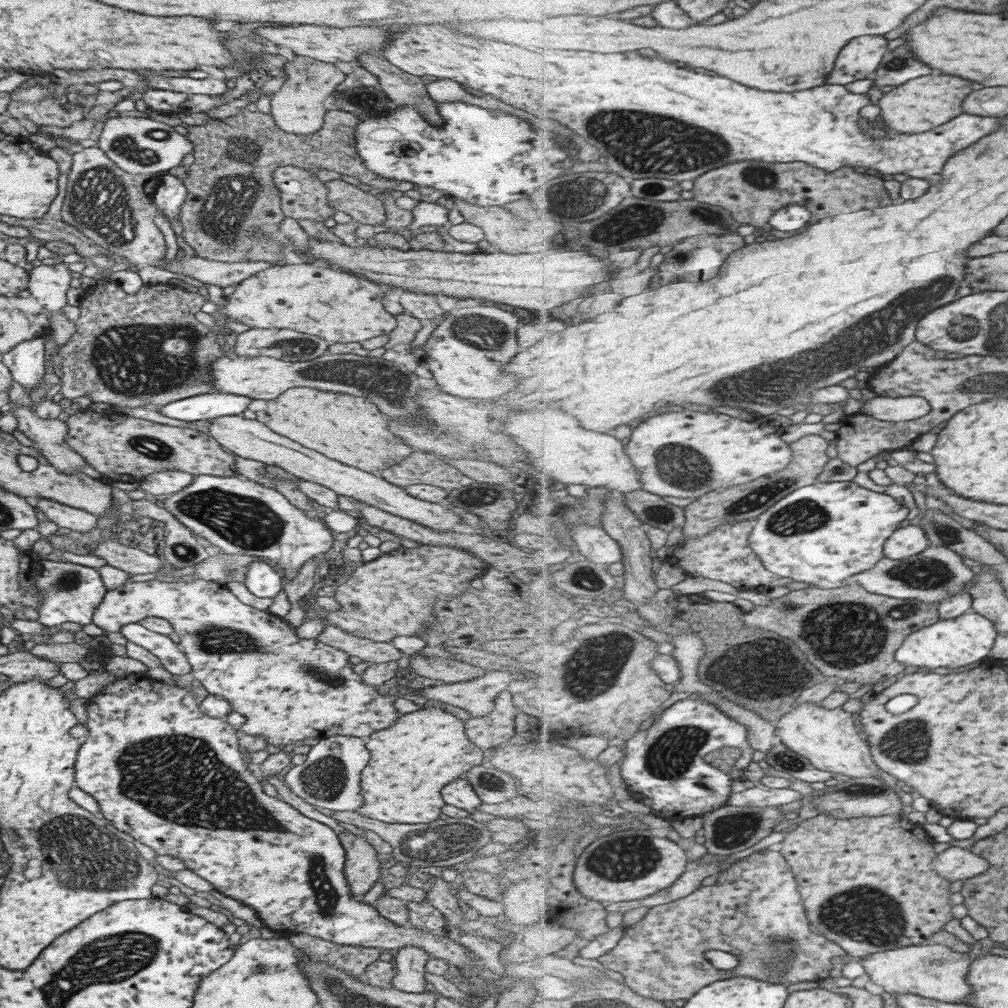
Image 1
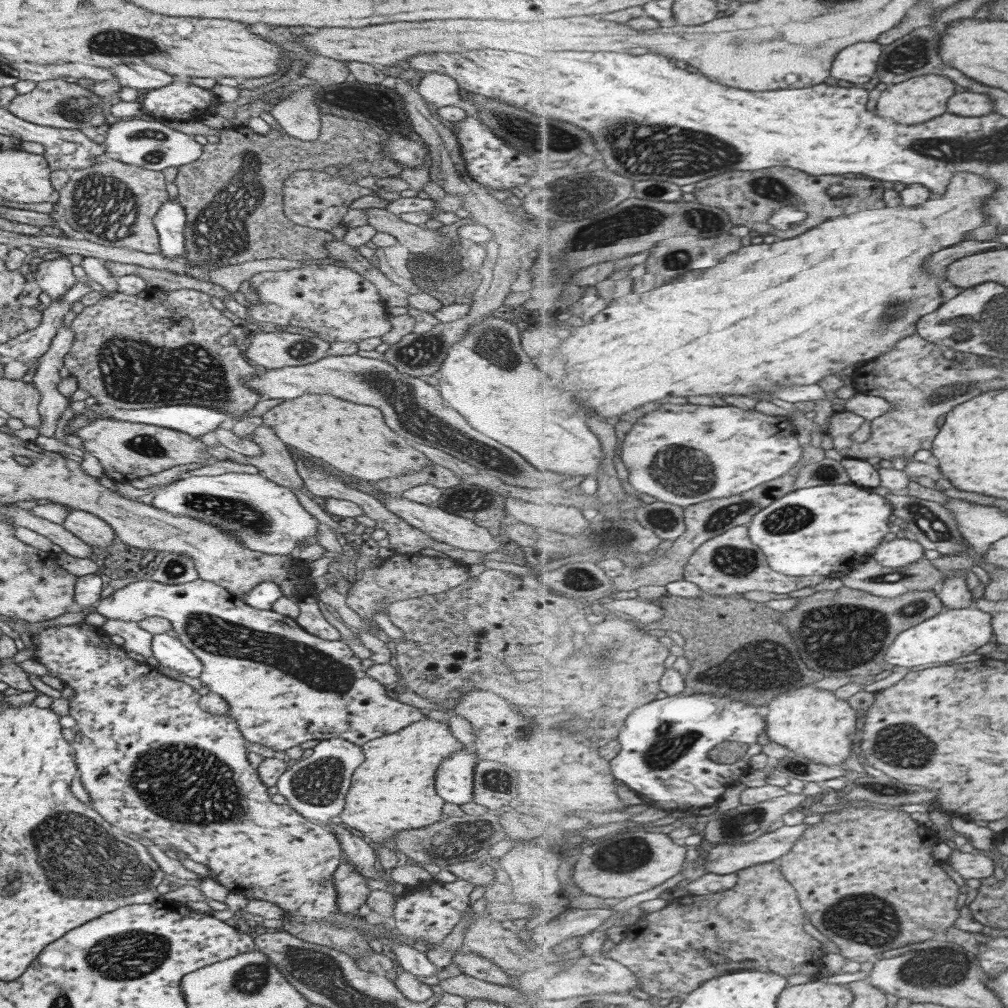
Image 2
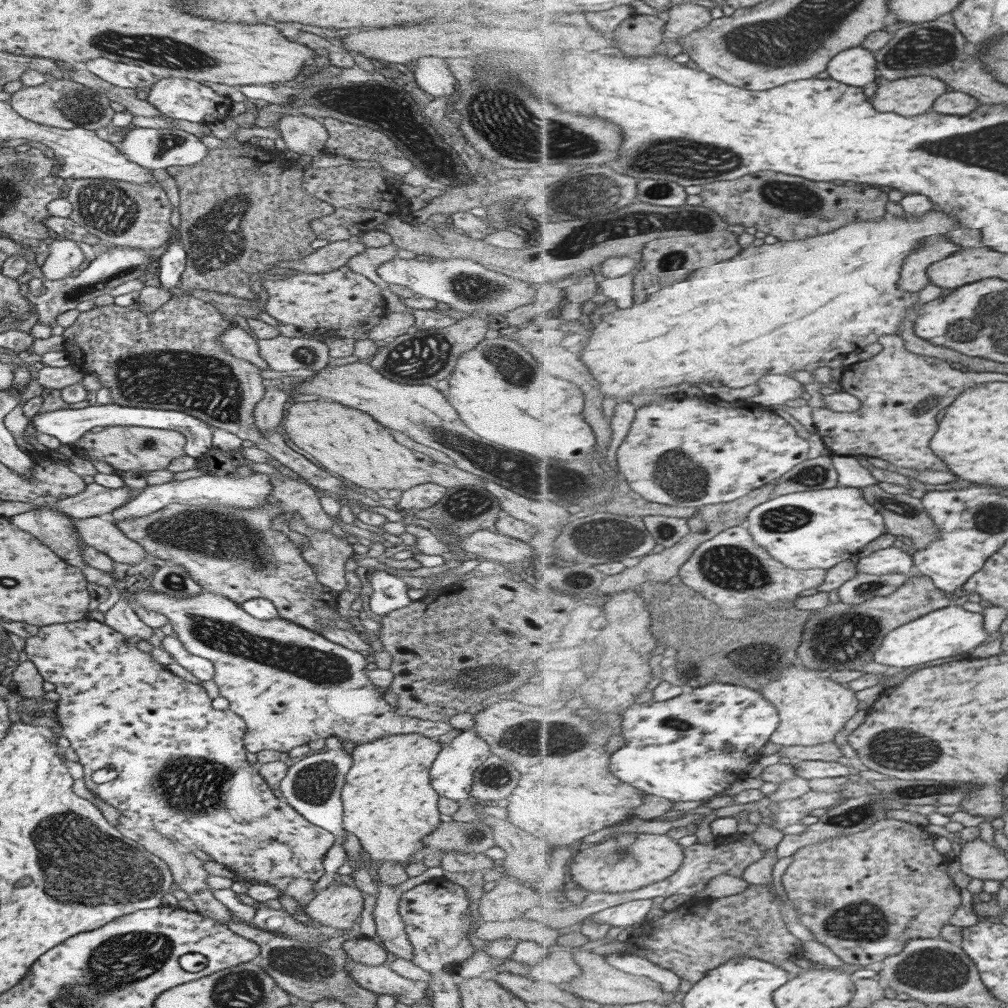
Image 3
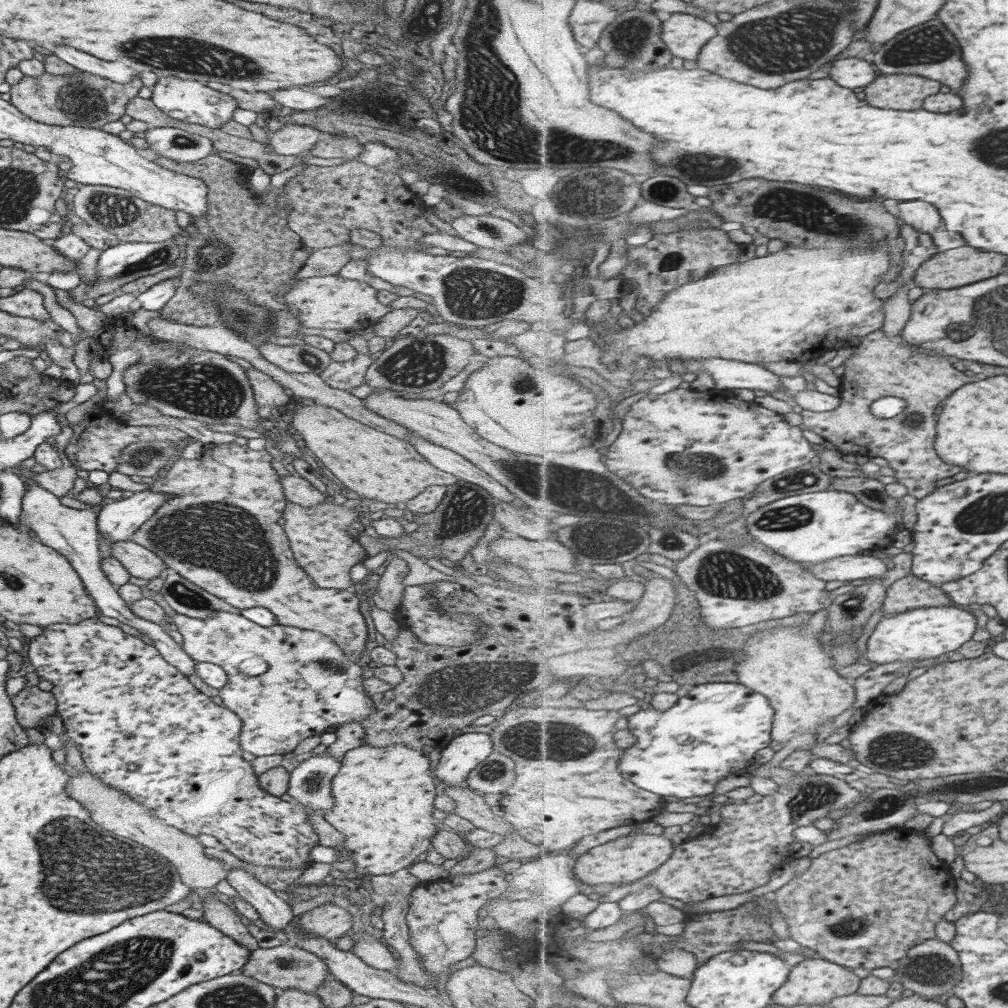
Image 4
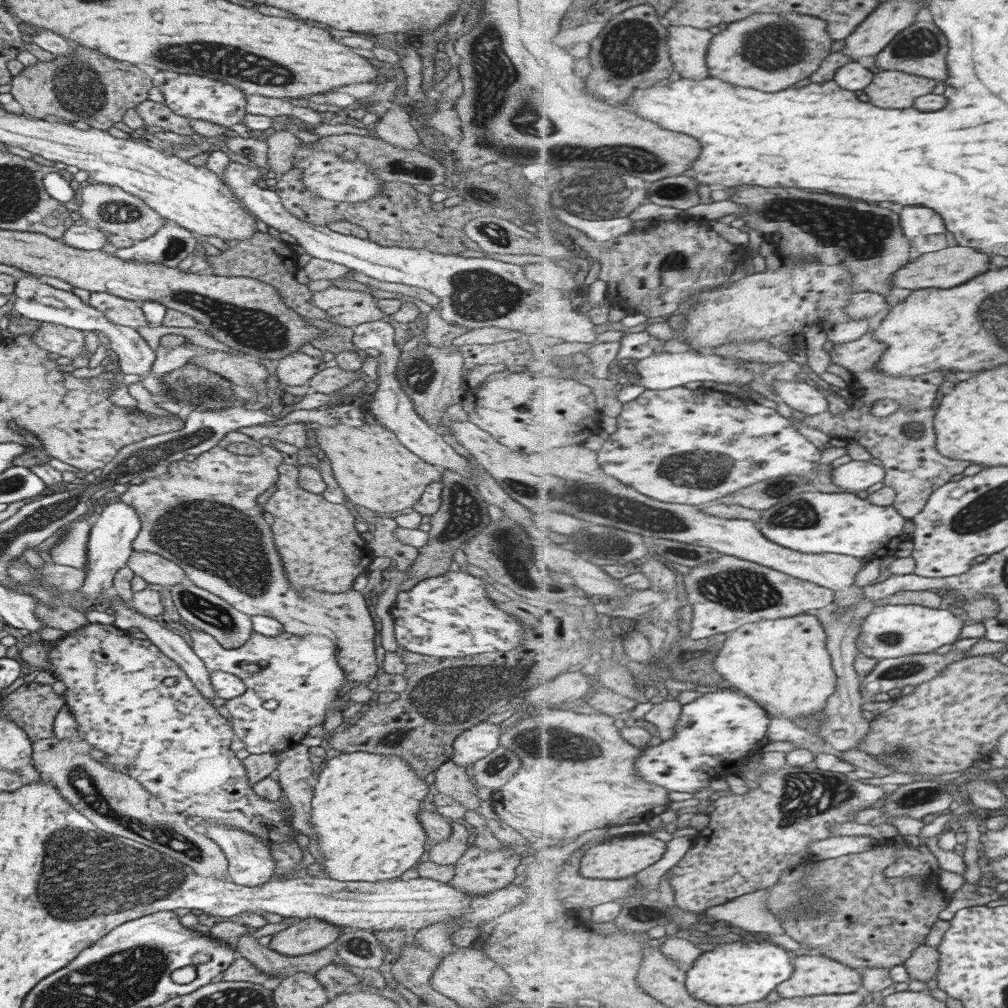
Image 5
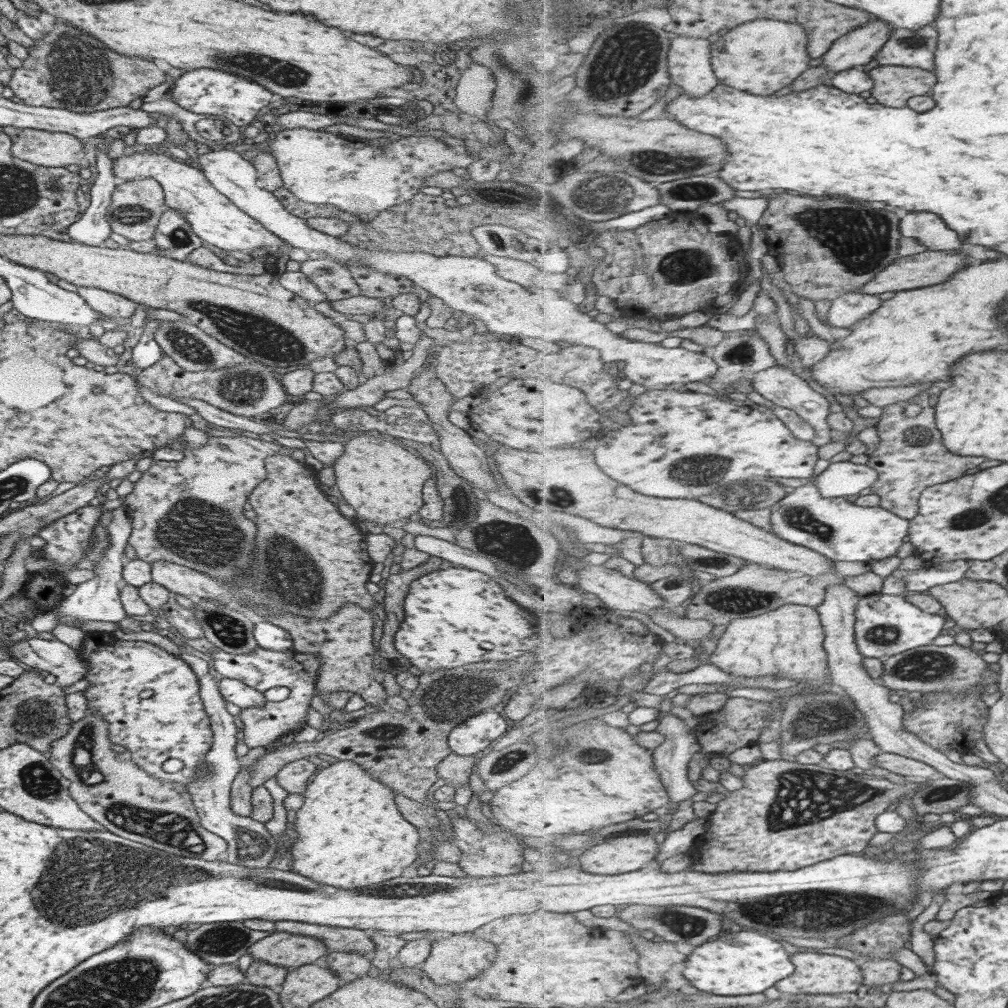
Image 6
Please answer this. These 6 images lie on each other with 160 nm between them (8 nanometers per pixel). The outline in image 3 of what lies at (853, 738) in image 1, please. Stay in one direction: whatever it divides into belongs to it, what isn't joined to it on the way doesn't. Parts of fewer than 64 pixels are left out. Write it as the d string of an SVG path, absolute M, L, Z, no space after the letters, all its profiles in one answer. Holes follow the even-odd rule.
M798 663L795 668L783 670L778 680L772 680L769 686L763 688L761 693L777 707L780 714L780 725L770 738L771 742L781 747L833 742L845 724L857 714L859 700L855 691L847 683L835 681L833 675L821 677L821 671Z

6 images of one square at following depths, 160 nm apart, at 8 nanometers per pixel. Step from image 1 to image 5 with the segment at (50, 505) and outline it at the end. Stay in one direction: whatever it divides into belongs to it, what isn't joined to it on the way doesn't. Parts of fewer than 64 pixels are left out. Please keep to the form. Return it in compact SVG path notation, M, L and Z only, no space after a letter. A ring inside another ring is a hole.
M132 550L124 566L146 583L159 584L162 587L170 587L187 579L180 566L149 551Z

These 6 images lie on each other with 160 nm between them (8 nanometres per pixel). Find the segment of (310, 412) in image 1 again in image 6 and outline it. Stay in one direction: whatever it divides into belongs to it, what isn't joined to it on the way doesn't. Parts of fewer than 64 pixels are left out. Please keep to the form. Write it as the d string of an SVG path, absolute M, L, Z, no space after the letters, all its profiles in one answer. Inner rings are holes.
M367 432L352 433L342 449L343 454L332 464L335 485L343 502L356 512L356 518L386 525L418 512L423 484L433 476L433 469L410 446L404 447L390 436Z

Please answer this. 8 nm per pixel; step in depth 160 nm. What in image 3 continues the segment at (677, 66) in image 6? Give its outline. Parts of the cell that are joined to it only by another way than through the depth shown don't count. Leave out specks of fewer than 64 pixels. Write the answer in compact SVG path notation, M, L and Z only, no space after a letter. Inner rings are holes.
M693 2L671 7L664 28L665 43L668 47L667 54L672 57L684 52L684 49L678 44L678 38L709 26L713 20L710 8Z

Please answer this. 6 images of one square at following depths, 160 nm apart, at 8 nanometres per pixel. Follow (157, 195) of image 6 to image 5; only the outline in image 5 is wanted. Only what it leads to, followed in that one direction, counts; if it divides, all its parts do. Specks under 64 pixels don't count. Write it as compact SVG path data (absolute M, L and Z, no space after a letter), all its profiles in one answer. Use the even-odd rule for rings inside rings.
M91 183L76 190L77 197L72 205L86 221L92 221L101 231L127 236L133 242L145 240L164 225L165 219L151 210L140 198L121 190L118 186Z

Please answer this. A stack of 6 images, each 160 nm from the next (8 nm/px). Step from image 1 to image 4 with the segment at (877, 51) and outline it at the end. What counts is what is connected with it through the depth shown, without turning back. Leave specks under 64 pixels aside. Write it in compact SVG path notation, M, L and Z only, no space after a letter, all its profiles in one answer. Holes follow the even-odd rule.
M861 58L839 59L832 64L829 76L845 88L861 88L878 80L879 70L874 63Z

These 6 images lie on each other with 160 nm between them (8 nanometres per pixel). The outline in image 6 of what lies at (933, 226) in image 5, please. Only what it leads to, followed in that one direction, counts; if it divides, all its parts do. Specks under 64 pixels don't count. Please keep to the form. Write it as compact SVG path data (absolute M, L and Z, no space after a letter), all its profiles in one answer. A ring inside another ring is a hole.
M911 212L900 221L900 230L903 237L916 238L921 244L929 246L929 250L961 250L963 242L959 238L959 234L951 228L947 228L947 224L943 222L941 216L931 214L931 212Z

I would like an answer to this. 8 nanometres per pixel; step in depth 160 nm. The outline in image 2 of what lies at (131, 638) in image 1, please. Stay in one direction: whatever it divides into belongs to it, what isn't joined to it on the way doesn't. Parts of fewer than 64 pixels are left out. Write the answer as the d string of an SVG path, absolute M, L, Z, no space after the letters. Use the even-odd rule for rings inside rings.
M166 633L152 635L150 640L152 657L156 660L157 671L159 668L171 668L191 678L198 678L202 666L199 659L185 648L177 637Z

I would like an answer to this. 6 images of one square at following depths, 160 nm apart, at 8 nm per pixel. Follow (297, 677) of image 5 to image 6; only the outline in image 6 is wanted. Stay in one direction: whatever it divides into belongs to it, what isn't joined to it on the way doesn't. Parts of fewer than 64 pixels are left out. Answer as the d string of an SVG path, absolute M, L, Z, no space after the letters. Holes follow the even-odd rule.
M259 645L247 654L229 654L217 647L211 648L211 670L217 677L232 678L254 688L257 692L265 692L273 686L288 688L288 696L281 701L266 701L258 707L242 708L239 711L239 720L243 724L240 728L243 734L243 744L247 748L259 748L275 742L281 736L294 732L298 726L306 722L305 714L314 697L315 681L318 677L318 667L321 665L315 653L300 653L291 649L272 651L261 648Z

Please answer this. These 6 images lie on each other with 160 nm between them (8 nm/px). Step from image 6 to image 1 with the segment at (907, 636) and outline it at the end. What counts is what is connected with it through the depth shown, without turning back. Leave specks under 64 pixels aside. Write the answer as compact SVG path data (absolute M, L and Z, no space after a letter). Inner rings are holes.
M975 612L955 619L941 619L937 624L926 626L909 635L907 641L898 648L896 659L904 665L918 666L922 670L957 670L987 658L993 650L997 632L995 624L989 618Z

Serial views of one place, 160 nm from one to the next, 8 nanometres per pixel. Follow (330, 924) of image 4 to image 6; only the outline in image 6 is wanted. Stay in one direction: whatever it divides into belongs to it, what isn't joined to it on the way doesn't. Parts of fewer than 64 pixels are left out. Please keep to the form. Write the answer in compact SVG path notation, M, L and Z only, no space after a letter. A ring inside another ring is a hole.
M274 931L251 945L247 954L267 964L298 967L316 963L327 954L319 939Z

